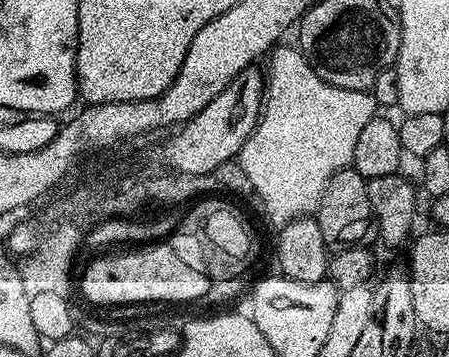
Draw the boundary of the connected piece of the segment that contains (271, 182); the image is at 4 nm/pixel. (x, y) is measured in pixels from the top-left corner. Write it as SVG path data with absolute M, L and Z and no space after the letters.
M284 45L267 55L269 70L260 121L238 155L255 197L260 197L276 228L315 211L328 181L351 163L362 128L378 114L372 93L338 88L322 80L295 45Z

